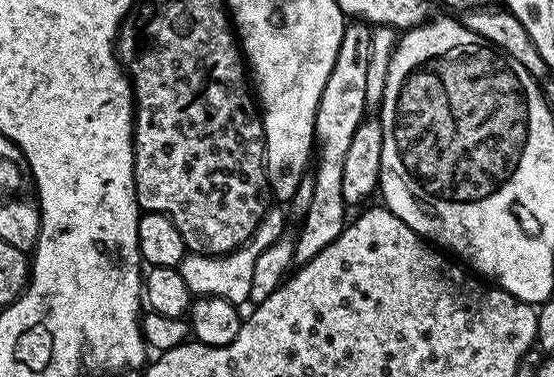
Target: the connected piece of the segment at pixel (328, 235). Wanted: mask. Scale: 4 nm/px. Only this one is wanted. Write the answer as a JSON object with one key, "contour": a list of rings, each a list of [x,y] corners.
{"contour":[[[351,22],[344,27],[341,46],[333,62],[333,70],[325,82],[321,102],[315,111],[315,144],[317,155],[313,160],[313,202],[309,210],[301,217],[303,224],[299,236],[294,237],[296,263],[307,263],[321,254],[329,242],[341,235],[349,216],[346,216],[345,205],[341,198],[341,177],[345,167],[345,153],[349,151],[349,141],[353,139],[353,130],[365,118],[368,111],[366,104],[366,86],[368,80],[368,63],[371,28],[363,22]]]}

